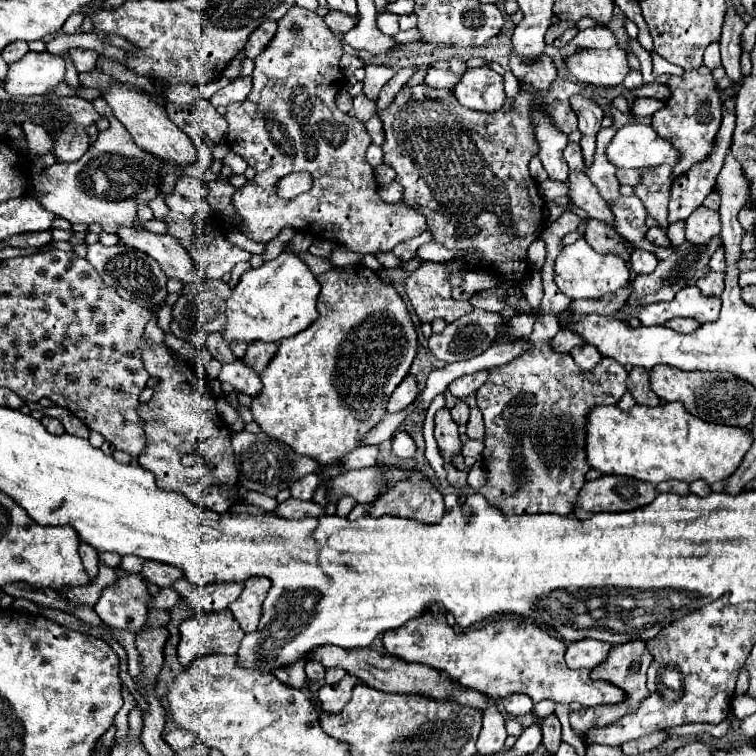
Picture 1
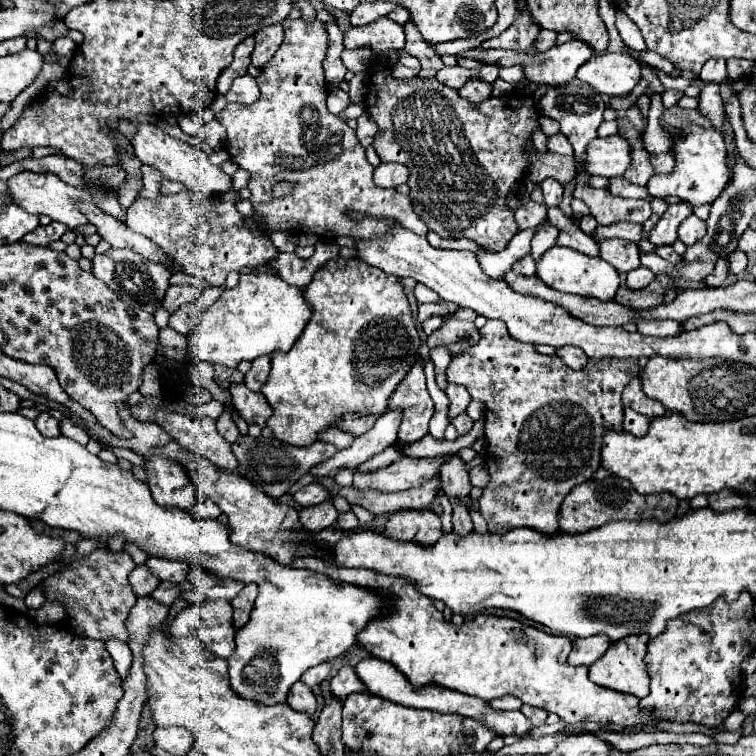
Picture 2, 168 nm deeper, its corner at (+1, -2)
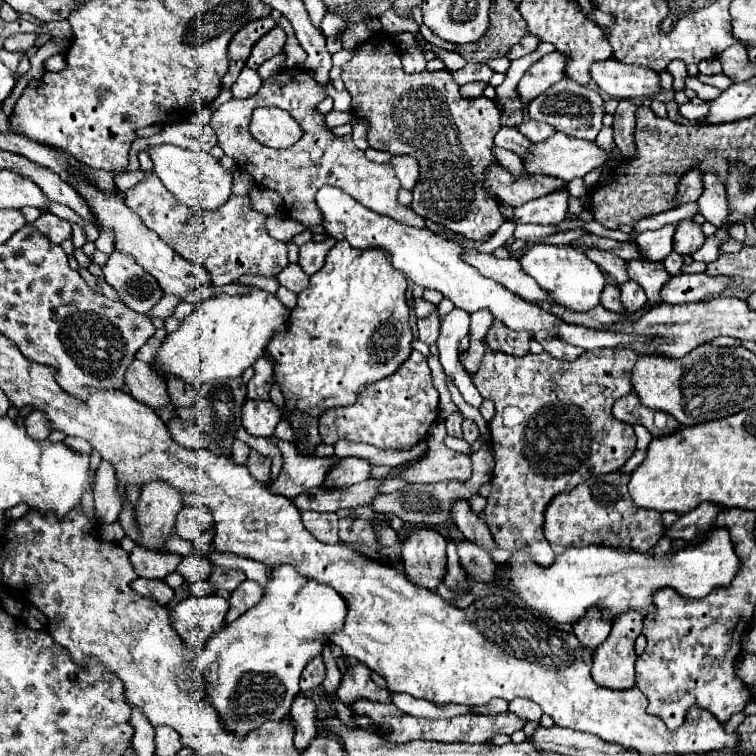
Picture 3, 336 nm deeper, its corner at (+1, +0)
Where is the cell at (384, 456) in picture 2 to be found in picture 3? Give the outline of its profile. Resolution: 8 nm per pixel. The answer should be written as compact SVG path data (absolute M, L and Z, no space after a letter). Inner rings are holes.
M344 457L340 461L336 461L336 465L332 465L332 469L328 471L326 479L324 479L324 489L344 489L350 487L354 483L360 483L364 479L368 479L370 473L370 463L360 459L360 457Z

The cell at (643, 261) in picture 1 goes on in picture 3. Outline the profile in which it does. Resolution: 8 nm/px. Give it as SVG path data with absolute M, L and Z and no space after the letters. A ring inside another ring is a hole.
M626 281L620 287L620 301L624 303L624 315L632 315L636 311L640 311L646 305L646 293L640 289L640 285L636 285L636 281Z

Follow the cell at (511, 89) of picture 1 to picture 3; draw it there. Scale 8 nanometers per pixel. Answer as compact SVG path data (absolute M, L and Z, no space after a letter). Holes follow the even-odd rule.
M466 63L466 67L462 67L460 71L454 71L452 77L458 85L464 85L464 83L470 83L470 81L484 81L488 83L490 77L494 75L494 71L488 67L488 65L474 65L474 63Z

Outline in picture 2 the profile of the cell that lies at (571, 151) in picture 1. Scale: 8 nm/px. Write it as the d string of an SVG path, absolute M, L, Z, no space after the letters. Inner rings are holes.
M558 133L558 135L554 135L554 137L548 139L548 151L560 153L560 155L574 155L572 145L568 143L568 139L562 133Z

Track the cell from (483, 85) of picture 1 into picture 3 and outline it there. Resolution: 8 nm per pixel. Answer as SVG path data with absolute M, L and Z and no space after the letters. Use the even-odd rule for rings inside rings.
M466 83L466 85L460 87L460 95L464 99L476 99L476 97L482 95L484 87L486 87L486 83Z

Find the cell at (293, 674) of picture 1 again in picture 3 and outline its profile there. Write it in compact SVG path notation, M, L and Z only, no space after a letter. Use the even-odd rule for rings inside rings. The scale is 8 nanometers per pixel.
M300 693L292 703L292 719L296 719L296 735L294 735L296 749L304 751L310 745L310 741L318 735L316 707L314 707L312 699L308 699Z

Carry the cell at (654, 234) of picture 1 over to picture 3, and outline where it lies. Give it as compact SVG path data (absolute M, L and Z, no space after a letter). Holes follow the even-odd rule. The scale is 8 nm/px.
M672 251L670 257L666 257L664 267L668 269L670 275L682 275L682 255L678 255L678 253Z

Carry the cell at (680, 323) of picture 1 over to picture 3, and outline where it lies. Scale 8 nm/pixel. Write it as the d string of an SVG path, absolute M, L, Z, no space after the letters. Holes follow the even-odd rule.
M608 283L608 285L602 289L600 305L602 305L604 309L608 309L608 311L624 313L624 307L622 307L622 303L620 303L620 289L618 289L618 285Z

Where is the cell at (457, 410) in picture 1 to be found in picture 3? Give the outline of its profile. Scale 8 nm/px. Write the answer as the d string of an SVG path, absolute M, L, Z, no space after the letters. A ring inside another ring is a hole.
M464 419L462 421L462 437L472 445L478 437L480 437L480 431L476 427L476 423L472 419Z

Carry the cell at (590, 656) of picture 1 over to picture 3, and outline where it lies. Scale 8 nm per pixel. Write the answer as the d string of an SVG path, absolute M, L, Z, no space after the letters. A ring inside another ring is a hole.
M588 609L588 617L584 617L584 621L578 621L578 625L574 625L574 635L580 639L584 647L596 649L602 641L606 641L610 629L612 621L604 621L604 617L596 613L596 609Z

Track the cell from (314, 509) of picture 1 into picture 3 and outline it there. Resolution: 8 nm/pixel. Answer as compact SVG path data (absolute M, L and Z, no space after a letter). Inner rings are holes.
M302 511L302 523L318 541L338 543L338 515L336 513Z

